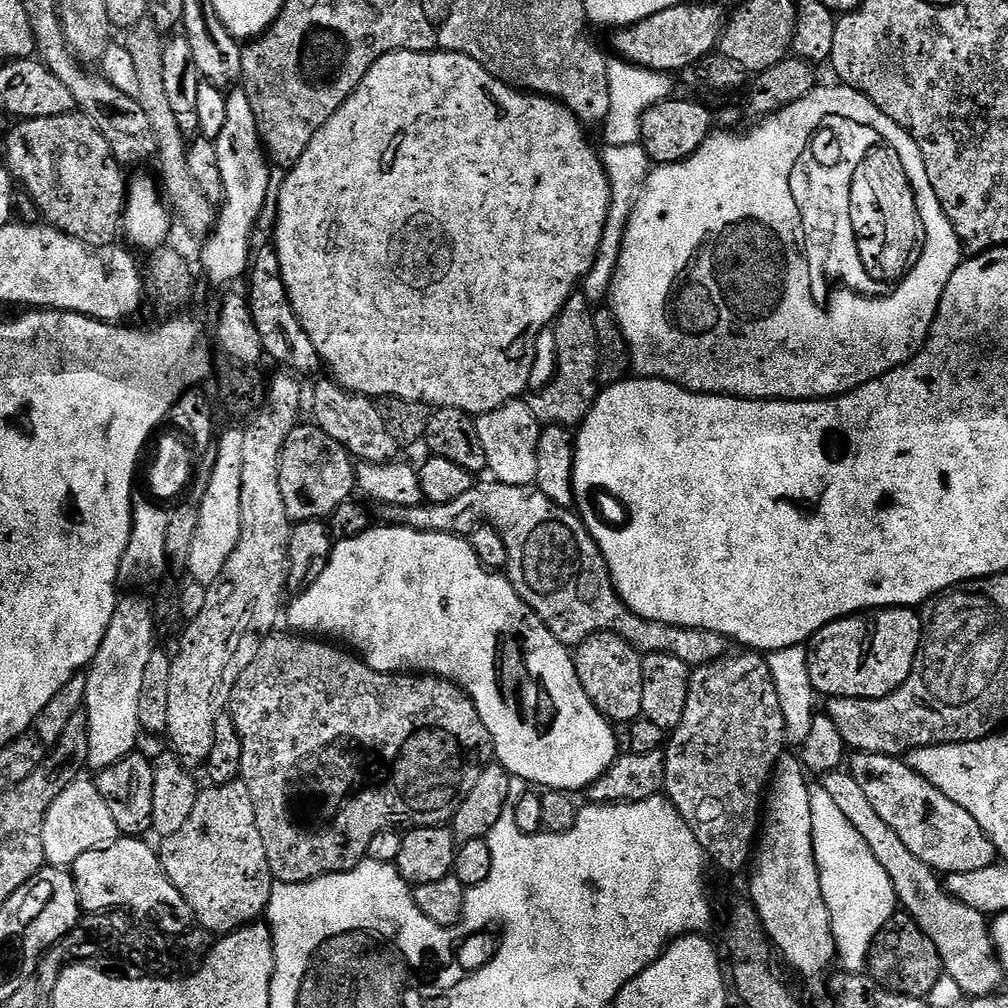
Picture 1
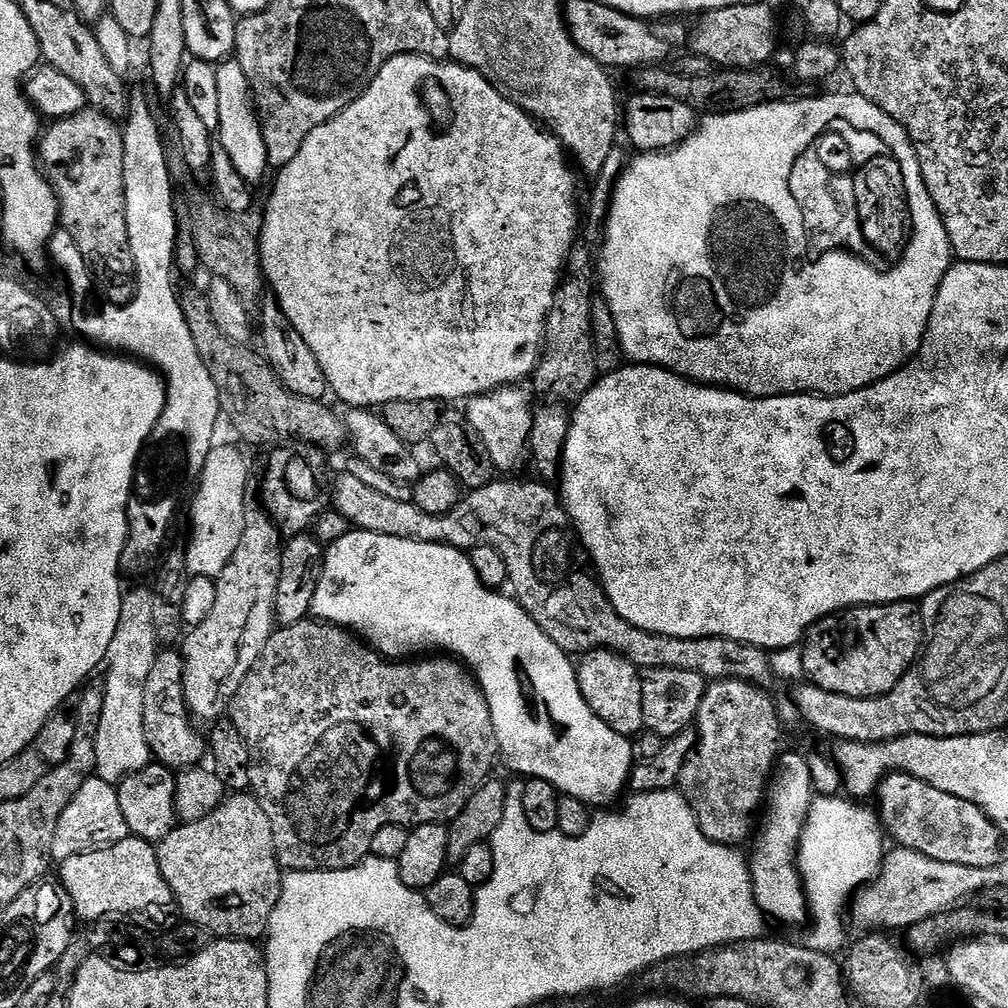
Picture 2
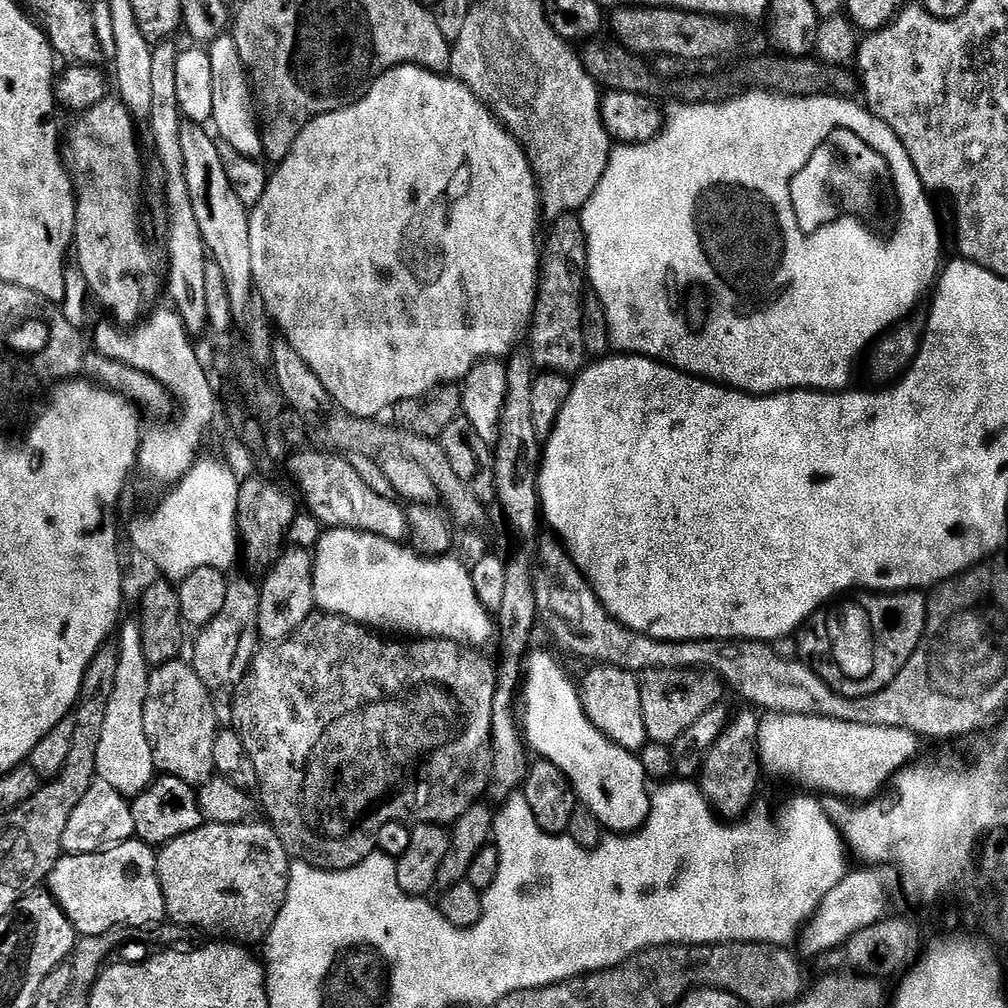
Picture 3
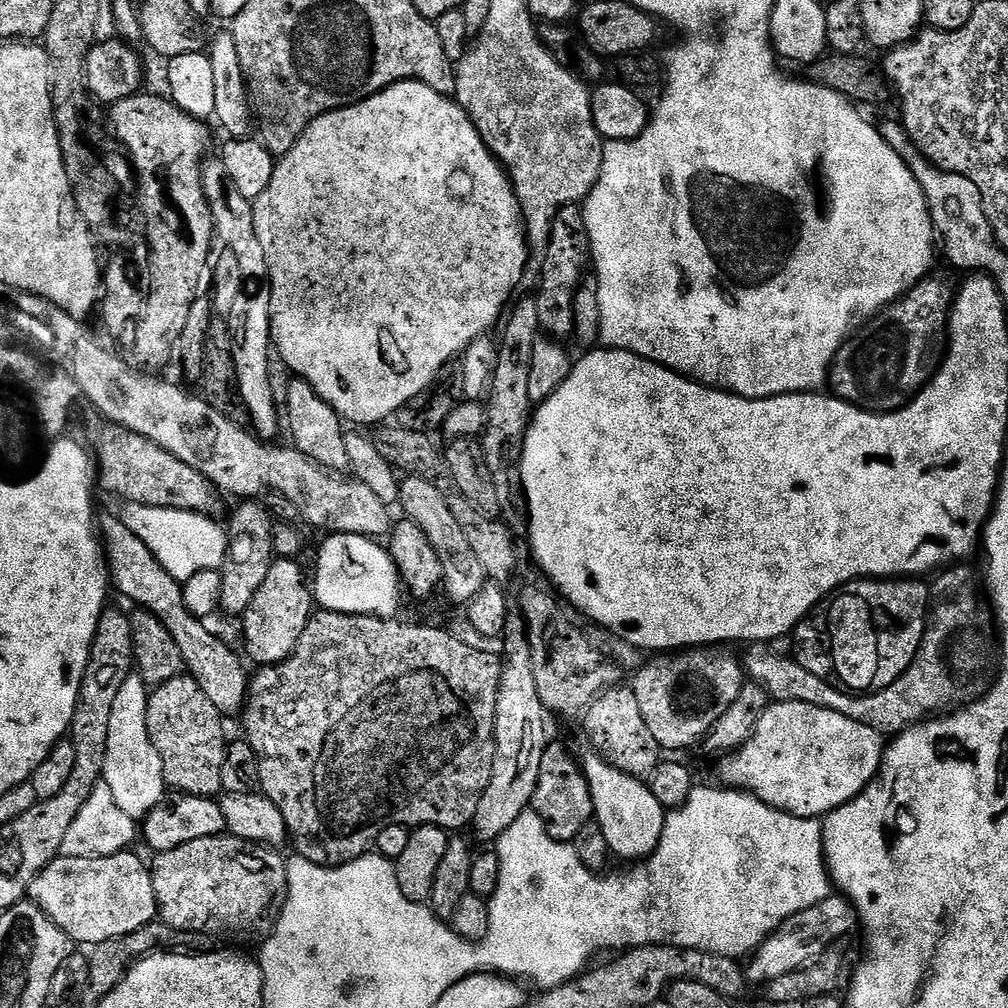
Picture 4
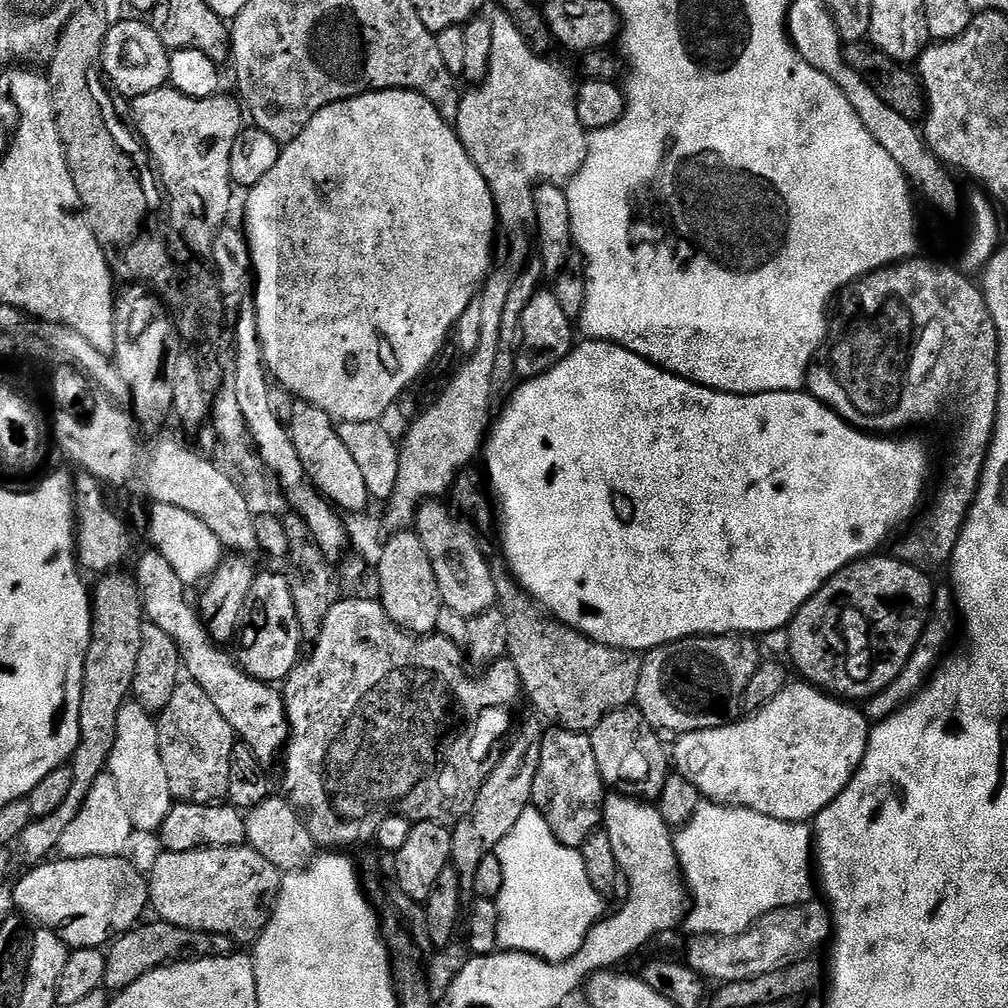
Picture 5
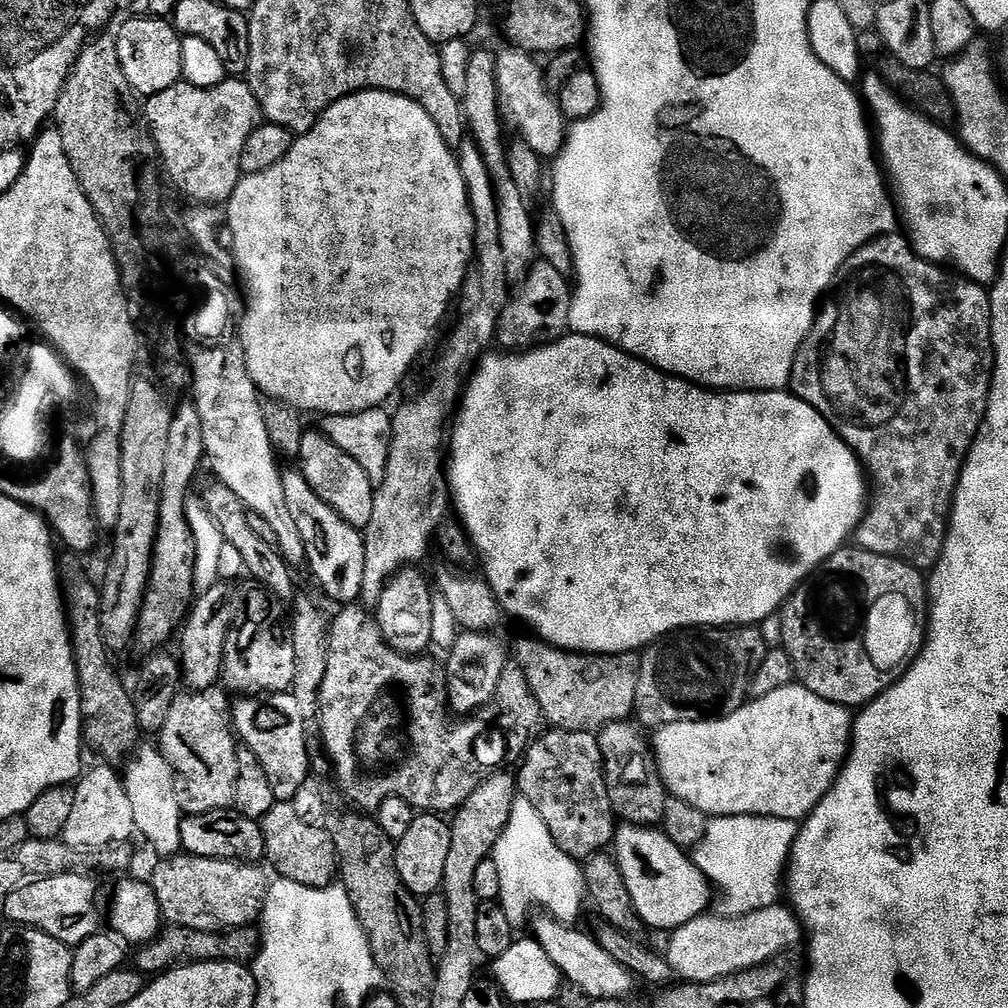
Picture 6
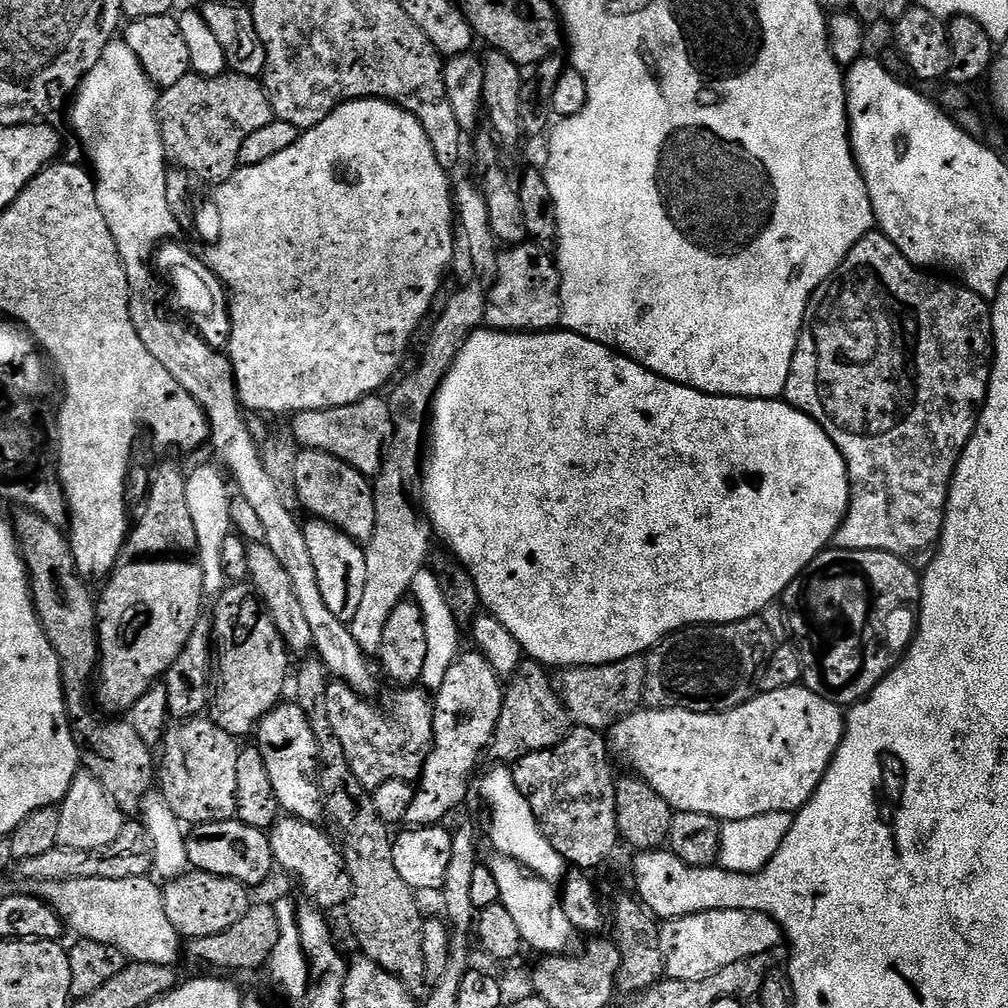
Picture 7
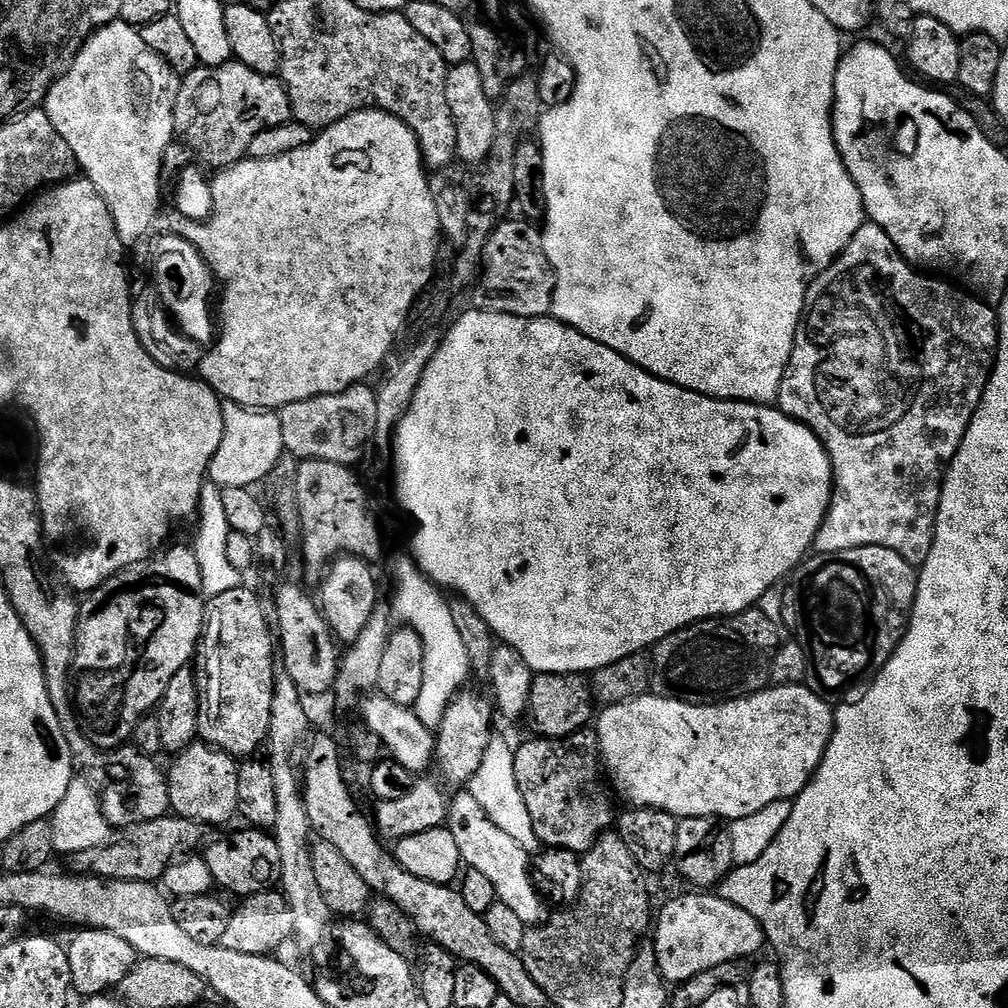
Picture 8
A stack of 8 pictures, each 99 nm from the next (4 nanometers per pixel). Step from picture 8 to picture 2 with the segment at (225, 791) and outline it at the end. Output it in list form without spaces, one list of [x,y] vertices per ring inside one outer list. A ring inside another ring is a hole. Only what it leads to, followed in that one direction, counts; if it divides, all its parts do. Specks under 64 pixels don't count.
[[[164,650],[154,662],[145,688],[145,736],[151,755],[173,770],[197,767],[206,756],[206,736],[195,728],[184,693],[184,658],[179,651]]]

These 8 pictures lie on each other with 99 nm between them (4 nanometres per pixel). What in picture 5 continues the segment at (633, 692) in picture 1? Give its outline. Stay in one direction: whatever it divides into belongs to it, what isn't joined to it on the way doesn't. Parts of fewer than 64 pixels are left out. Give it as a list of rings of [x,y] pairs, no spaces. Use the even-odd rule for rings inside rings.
[[[629,706],[606,714],[590,735],[605,789],[621,796],[631,796],[633,800],[659,801],[662,786],[670,774],[670,756],[664,753],[665,741],[661,733],[655,732],[650,722],[646,722],[639,708]]]

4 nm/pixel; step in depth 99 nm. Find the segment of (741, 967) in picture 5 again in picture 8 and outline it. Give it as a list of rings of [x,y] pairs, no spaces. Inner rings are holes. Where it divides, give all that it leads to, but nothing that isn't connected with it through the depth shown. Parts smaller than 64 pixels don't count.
[[[692,894],[696,896],[676,896],[664,909],[659,909],[658,915],[654,920],[654,943],[656,946],[656,953],[658,954],[658,966],[660,967],[660,973],[664,975],[665,980],[668,981],[669,985],[679,986],[684,983],[685,980],[693,980],[698,974],[702,974],[706,970],[710,970],[714,966],[722,966],[723,964],[730,964],[733,962],[744,962],[747,961],[747,956],[752,956],[760,947],[765,947],[766,941],[764,939],[764,931],[762,926],[759,924],[754,917],[750,914],[746,914],[746,910],[742,910],[738,906],[734,906],[728,900],[724,900],[719,894]]]

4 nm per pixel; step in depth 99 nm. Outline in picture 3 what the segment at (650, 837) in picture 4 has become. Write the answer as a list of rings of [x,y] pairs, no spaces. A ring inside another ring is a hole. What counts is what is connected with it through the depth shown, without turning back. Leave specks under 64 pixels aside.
[[[534,652],[527,657],[526,671],[522,676],[522,727],[529,749],[539,759],[550,761],[562,770],[562,774],[566,774],[572,789],[576,791],[577,801],[587,806],[594,814],[594,818],[598,818],[600,825],[609,833],[639,832],[652,812],[650,781],[639,755],[635,752],[627,752],[606,734],[602,734],[602,730],[595,728],[590,718],[586,718],[574,680],[572,684],[571,678],[560,669],[559,662],[550,653]]]

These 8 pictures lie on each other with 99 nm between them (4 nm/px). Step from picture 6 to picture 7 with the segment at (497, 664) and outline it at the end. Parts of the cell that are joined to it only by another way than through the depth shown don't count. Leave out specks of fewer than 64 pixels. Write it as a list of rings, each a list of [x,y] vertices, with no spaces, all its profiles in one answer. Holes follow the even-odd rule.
[[[479,650],[471,651],[461,651],[450,670],[446,670],[442,686],[434,692],[432,751],[424,763],[414,802],[410,802],[410,810],[406,810],[406,821],[413,828],[444,822],[467,798],[468,779],[480,755],[491,745],[500,721],[506,691],[502,677]]]

